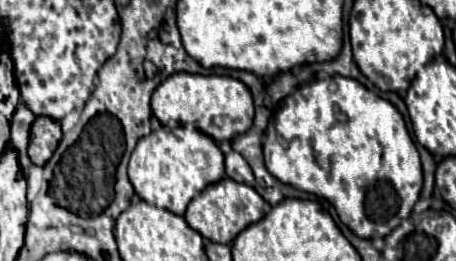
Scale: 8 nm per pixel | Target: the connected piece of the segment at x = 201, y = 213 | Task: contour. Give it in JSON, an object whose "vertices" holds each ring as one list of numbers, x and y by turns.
{"vertices":[[222,178,220,182,210,184,196,198,192,198,184,218,204,238,220,244,230,244,238,236,238,232,242,232,248,224,258,222,266,214,266,210,268,210,266,202,252,186,234,182,230,178]]}

